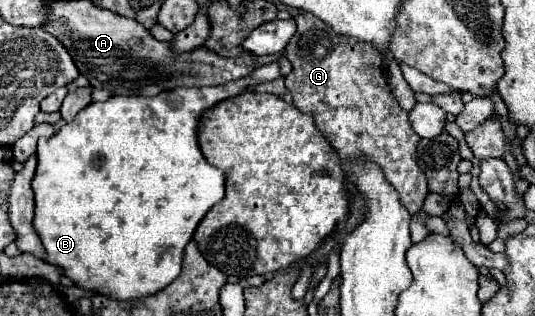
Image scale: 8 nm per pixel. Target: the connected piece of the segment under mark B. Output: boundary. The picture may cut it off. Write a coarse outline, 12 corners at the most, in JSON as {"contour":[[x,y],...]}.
{"contour":[[281,76],[113,96],[39,138],[45,262],[115,300],[181,272],[225,174],[199,114]]}

